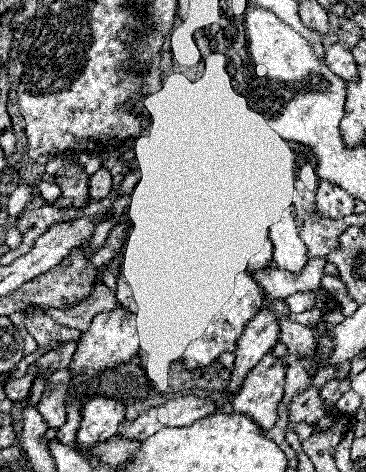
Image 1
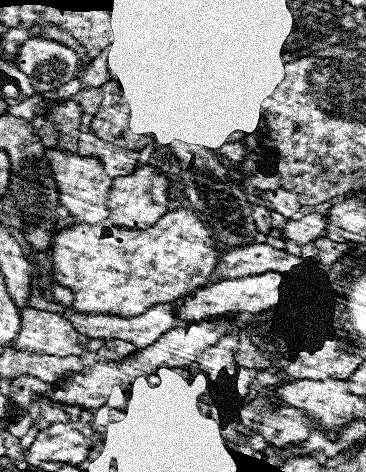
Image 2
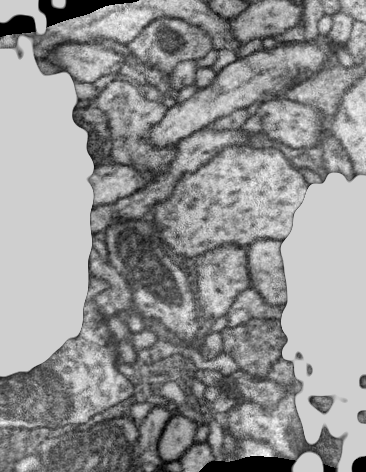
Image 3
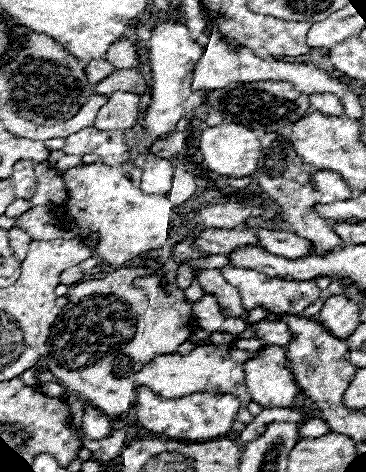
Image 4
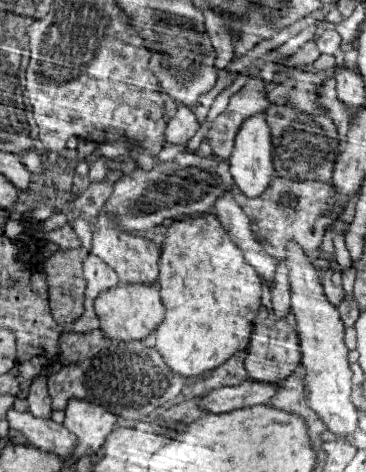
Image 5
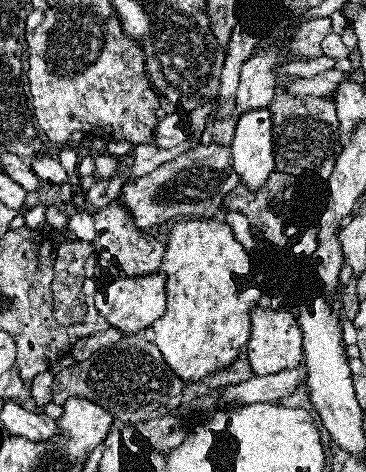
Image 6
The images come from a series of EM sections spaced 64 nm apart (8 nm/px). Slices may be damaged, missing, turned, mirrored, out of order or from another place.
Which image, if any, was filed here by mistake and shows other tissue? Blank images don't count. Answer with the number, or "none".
4

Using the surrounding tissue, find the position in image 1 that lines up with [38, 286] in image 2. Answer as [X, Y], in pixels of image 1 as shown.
[215, 386]

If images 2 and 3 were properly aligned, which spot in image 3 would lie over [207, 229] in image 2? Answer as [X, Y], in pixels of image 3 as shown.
[160, 246]

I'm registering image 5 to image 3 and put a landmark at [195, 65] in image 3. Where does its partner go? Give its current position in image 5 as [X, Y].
[347, 286]

